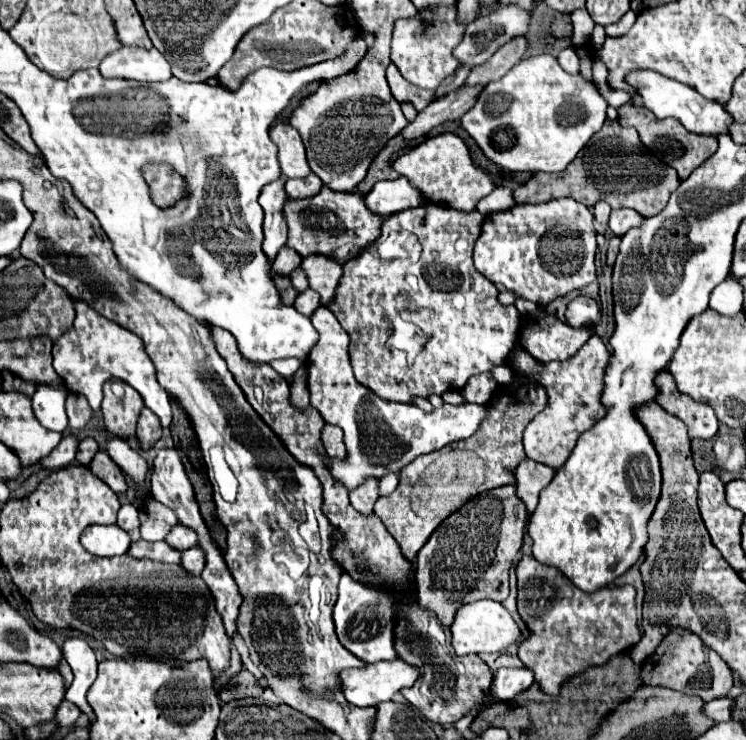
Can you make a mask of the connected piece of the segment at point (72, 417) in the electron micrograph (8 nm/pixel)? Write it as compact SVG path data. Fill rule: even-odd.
M69 393L67 397L67 415L69 415L69 429L71 431L77 431L81 427L85 427L85 423L91 419L93 411L89 405L83 407L83 401L85 397L83 395L75 395L75 393ZM87 415L87 417L85 417Z

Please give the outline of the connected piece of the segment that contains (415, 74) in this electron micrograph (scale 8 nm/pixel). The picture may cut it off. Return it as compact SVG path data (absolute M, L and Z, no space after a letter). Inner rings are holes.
M439 7L439 9L423 9L413 19L395 21L393 43L391 43L391 61L399 67L401 75L421 87L436 90L440 83L455 71L459 61L451 55L453 47L461 41L463 25L455 21L455 7Z

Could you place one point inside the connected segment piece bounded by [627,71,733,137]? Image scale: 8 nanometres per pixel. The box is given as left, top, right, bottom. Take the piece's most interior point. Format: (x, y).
(666, 98)

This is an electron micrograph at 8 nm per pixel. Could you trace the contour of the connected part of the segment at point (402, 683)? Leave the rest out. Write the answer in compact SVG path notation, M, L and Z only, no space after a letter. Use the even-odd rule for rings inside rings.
M395 659L379 661L365 669L345 669L339 677L347 701L357 707L369 707L391 701L397 691L411 687L419 679L419 669Z

